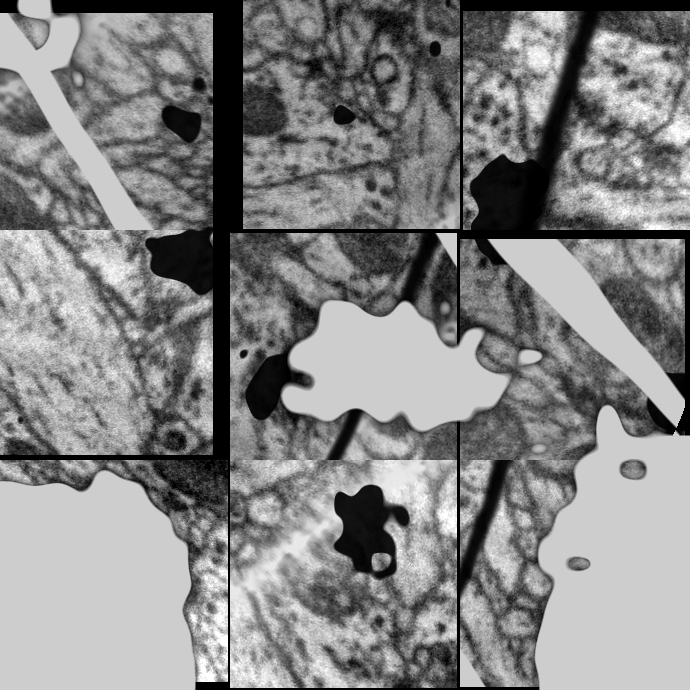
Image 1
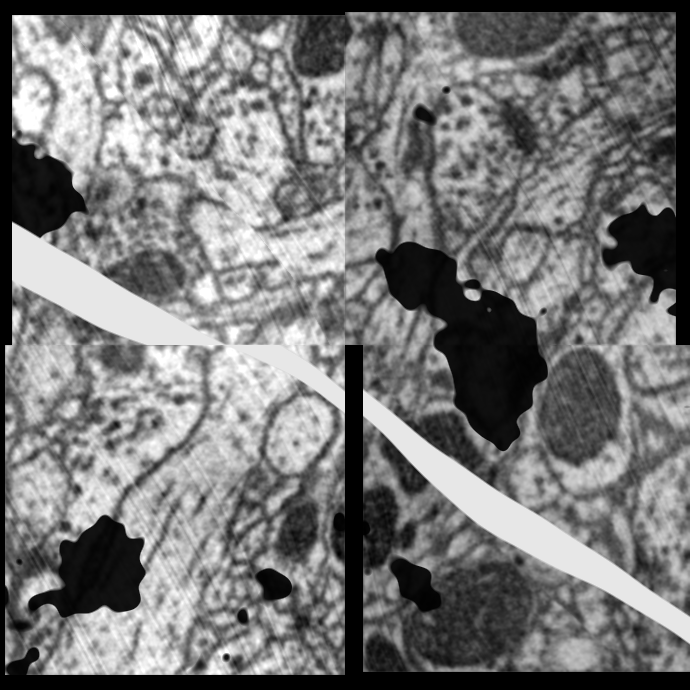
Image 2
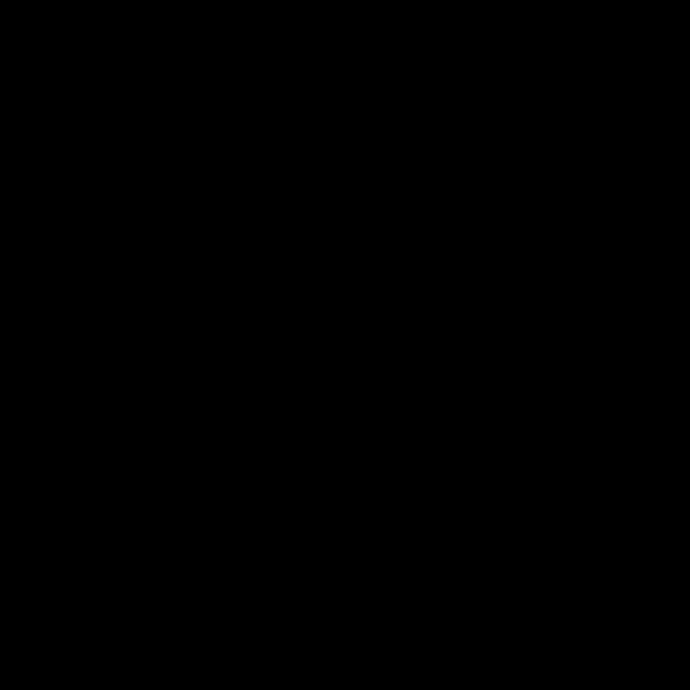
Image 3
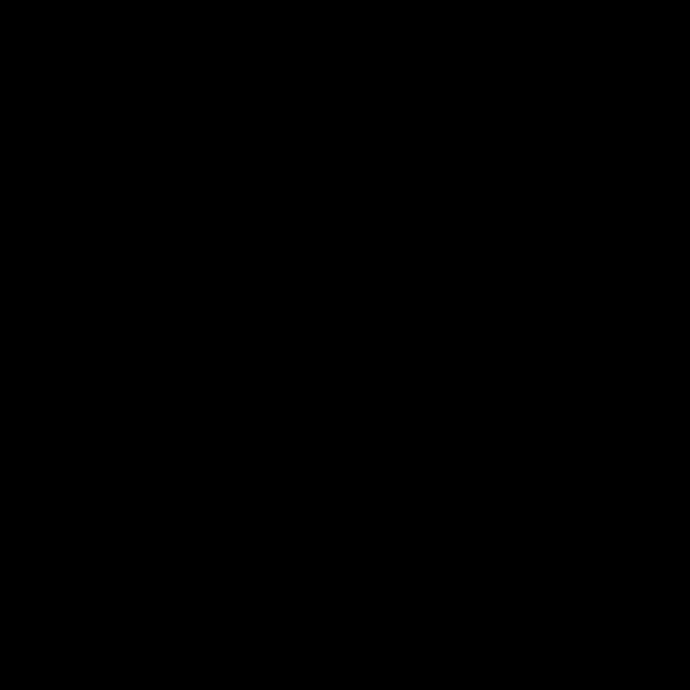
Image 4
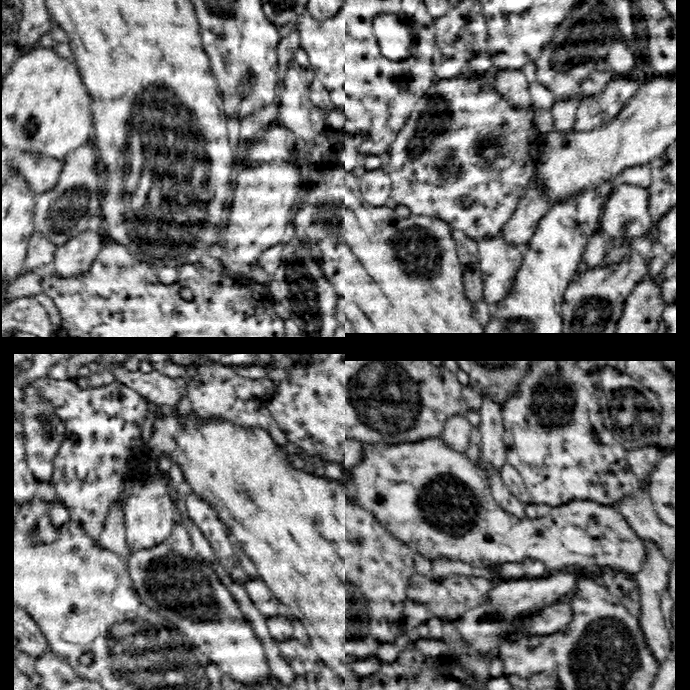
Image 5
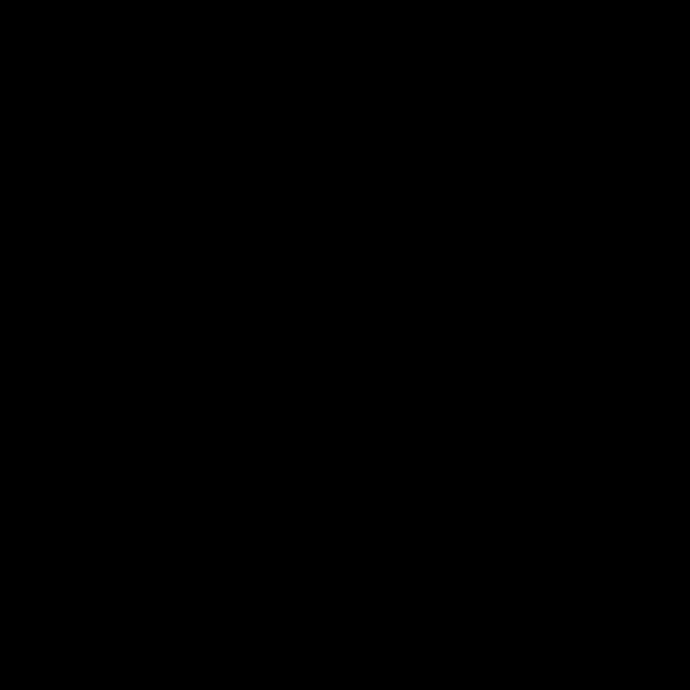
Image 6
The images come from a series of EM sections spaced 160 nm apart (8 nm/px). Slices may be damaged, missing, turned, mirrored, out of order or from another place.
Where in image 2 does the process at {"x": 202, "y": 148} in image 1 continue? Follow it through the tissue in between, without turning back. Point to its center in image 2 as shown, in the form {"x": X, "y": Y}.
{"x": 217, "y": 593}

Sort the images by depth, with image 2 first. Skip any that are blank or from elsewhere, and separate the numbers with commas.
2, 1, 5

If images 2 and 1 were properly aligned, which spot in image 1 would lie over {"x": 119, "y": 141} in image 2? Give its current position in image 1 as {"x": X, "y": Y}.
{"x": 384, "y": 148}

